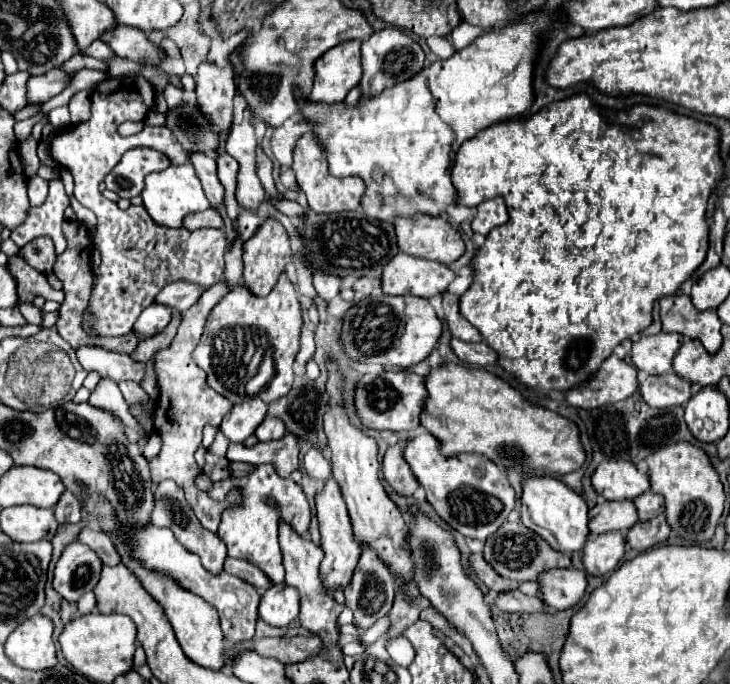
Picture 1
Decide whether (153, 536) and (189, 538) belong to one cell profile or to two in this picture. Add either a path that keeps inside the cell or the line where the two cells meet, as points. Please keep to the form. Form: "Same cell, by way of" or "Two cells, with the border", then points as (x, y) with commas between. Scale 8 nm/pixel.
Two cells, with the border (151, 523), (159, 527), (171, 528), (176, 540), (184, 548), (187, 548), (188, 552), (199, 556), (202, 566), (208, 572), (219, 575), (223, 571)

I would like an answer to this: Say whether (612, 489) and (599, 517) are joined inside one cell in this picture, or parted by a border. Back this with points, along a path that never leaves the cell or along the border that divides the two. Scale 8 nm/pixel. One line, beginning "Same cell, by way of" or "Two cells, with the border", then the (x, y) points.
Two cells, with the border (600, 498), (611, 501), (634, 501)

